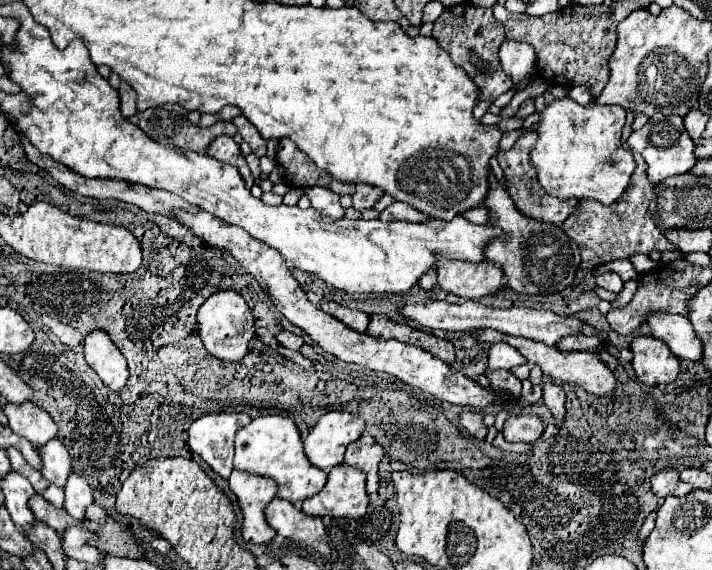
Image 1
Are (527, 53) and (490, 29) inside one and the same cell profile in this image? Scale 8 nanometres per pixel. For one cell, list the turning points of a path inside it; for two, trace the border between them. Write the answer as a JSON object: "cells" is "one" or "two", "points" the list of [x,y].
{"cells":"two","points":[[506,39],[498,53],[499,62],[503,72],[514,79],[516,87]]}

